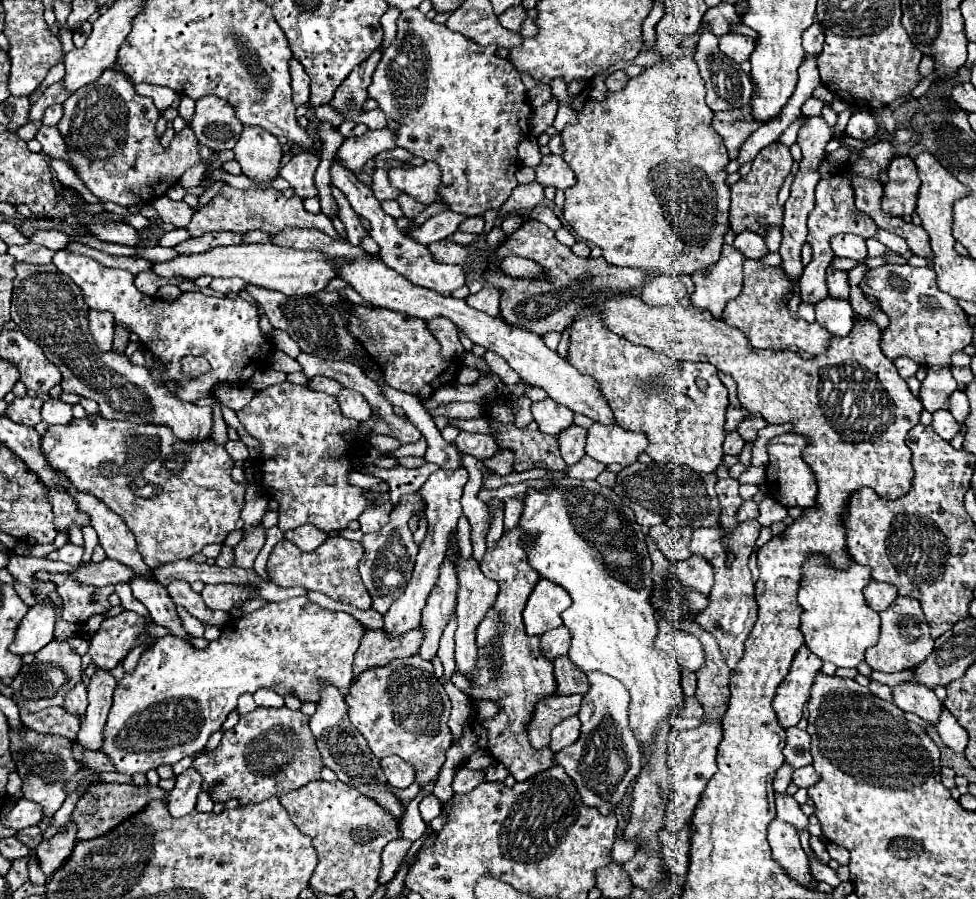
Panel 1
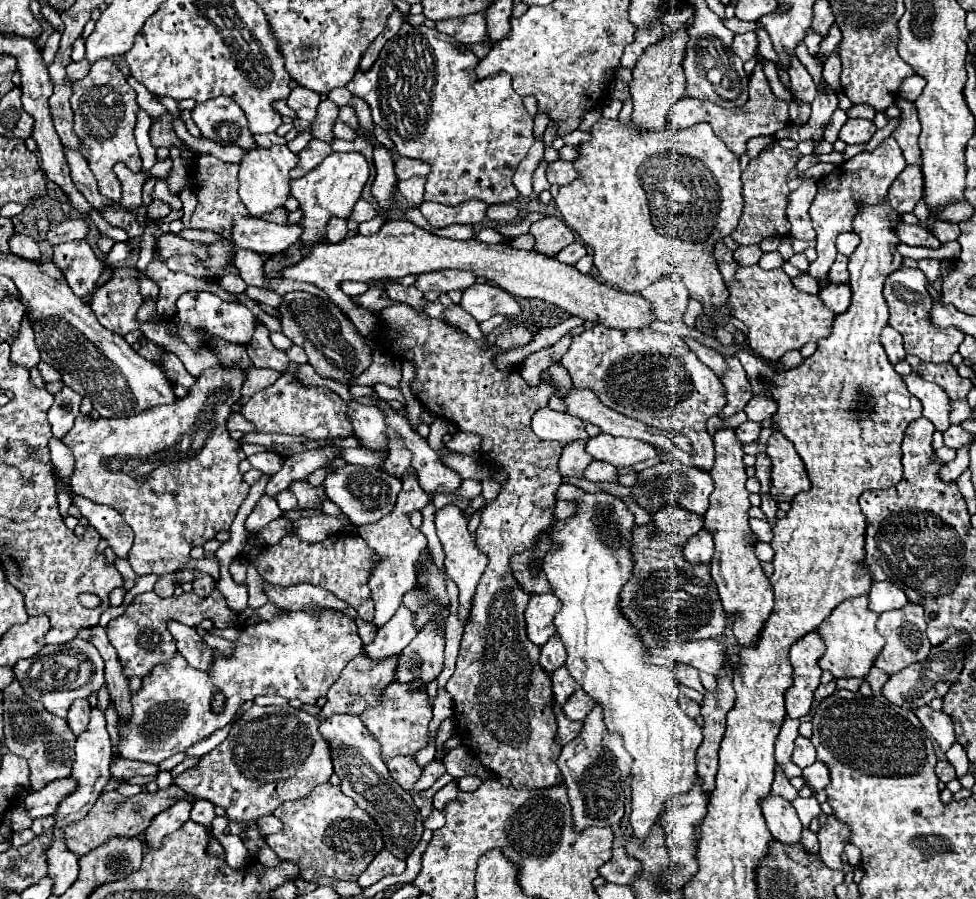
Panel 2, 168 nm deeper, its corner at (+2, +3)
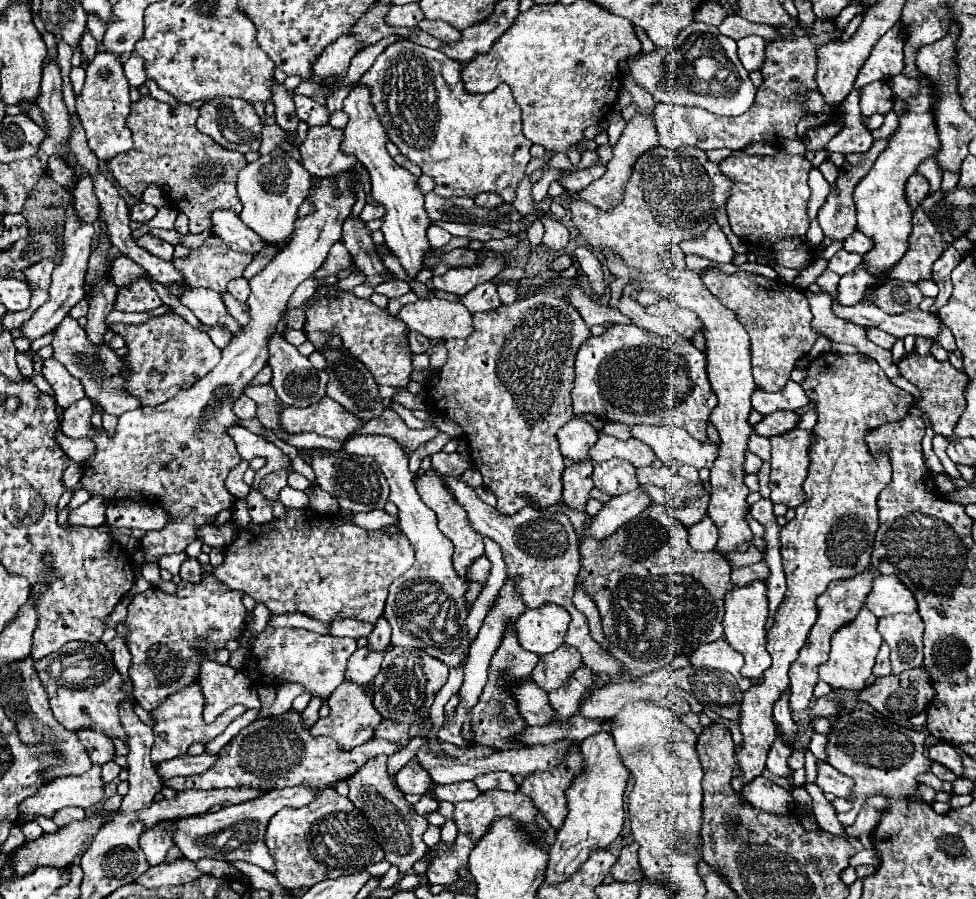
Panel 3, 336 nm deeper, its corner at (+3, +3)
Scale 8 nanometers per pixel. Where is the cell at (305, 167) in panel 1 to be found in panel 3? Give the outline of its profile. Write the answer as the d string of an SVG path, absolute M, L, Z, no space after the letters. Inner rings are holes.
M330 124L326 126L312 126L308 130L308 138L304 144L298 148L302 166L310 172L310 176L332 176L338 174L340 170L354 168L356 166L356 156L346 154L340 148L342 144L342 132L332 128Z

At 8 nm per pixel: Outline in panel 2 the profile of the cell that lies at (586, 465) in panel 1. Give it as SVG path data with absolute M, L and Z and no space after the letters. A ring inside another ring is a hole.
M593 460L587 468L585 468L585 478L591 482L613 482L617 484L619 478L619 468L609 464L609 462L599 462Z

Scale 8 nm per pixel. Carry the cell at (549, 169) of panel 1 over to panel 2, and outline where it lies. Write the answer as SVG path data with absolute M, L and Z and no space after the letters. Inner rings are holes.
M557 160L557 162L551 162L547 166L547 180L551 184L557 184L557 186L563 186L563 184L569 184L573 180L581 178L577 174L577 170L573 168L571 162L565 162L565 160Z

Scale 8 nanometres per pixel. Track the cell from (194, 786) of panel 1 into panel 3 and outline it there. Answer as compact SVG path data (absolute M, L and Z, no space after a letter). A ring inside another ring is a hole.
M162 820L152 828L146 828L140 836L140 846L152 866L160 864L166 852L174 846L176 820Z

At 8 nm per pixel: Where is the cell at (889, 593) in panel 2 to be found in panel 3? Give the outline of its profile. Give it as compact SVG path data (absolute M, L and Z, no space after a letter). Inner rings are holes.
M878 576L866 598L866 608L874 616L882 618L898 612L914 612L916 600L896 576Z

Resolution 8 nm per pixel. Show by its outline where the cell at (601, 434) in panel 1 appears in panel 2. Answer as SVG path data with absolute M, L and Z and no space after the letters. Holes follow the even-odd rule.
M599 434L589 438L585 450L595 458L609 462L613 466L633 466L637 462L645 462L657 456L657 450L641 440L633 438L615 438L609 434Z

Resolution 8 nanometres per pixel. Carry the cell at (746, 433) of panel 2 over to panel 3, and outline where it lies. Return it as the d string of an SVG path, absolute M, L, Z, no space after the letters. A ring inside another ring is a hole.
M772 412L754 426L754 432L770 438L770 436L778 436L792 430L796 422L798 422L798 416L794 412Z

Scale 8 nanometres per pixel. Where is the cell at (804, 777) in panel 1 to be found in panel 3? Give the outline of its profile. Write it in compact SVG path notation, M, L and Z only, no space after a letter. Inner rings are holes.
M818 760L818 778L816 778L816 784L824 790L824 792L830 792L834 796L848 796L852 792L852 780L844 774L840 774L838 770L834 770L830 764Z

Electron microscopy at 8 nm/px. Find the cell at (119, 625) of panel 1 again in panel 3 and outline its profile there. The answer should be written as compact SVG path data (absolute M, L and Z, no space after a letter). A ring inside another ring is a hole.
M204 576L200 584L180 582L176 594L164 594L160 588L148 588L132 598L126 620L126 646L132 654L130 678L134 684L134 698L144 710L156 708L168 694L184 688L196 680L200 656L194 648L204 648L214 660L214 650L224 648L226 640L240 638L244 632L242 594L228 590L216 578Z

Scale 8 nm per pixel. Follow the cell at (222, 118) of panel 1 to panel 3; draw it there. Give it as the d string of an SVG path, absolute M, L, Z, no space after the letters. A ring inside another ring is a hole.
M214 98L210 102L204 102L200 108L200 116L196 120L196 128L204 134L208 134L214 142L218 142L226 150L238 150L242 154L246 152L256 152L262 144L262 124L260 118L256 116L254 108L236 98Z

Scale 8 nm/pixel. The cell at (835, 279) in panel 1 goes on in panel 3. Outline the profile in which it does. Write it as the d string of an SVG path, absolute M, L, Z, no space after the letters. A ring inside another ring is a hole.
M842 248L842 250L838 250L838 252L832 256L832 260L828 262L828 268L830 268L832 272L844 276L844 274L852 272L860 262L862 262L862 256L860 256L860 254L850 254L850 252L846 252L846 250Z

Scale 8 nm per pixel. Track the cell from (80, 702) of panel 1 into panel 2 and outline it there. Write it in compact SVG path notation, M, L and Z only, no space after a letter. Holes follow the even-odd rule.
M75 700L71 710L69 710L69 716L67 716L67 722L69 722L69 728L73 730L73 734L81 734L81 730L85 730L85 726L89 724L89 702L87 700Z

